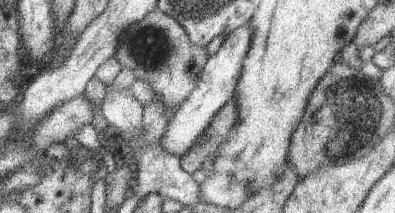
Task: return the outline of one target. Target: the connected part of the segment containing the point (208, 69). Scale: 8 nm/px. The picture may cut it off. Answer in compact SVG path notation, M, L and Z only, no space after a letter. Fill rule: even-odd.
M249 22L225 36L224 43L218 52L209 56L200 73L196 88L188 95L188 98L180 104L176 112L168 121L166 130L161 136L162 148L171 155L182 157L200 140L201 136L217 112L232 99L236 85L242 72L242 63L250 50L252 29Z

